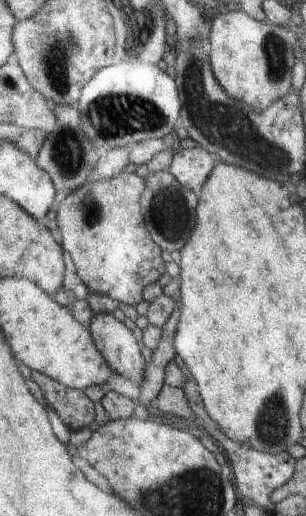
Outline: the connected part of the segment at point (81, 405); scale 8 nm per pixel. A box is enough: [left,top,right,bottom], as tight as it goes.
[34,372,96,430]

